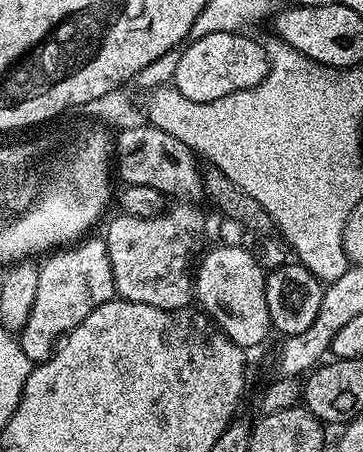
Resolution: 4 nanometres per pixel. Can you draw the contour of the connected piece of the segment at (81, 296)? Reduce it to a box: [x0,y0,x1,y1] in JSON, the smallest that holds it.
[17,236,116,363]

